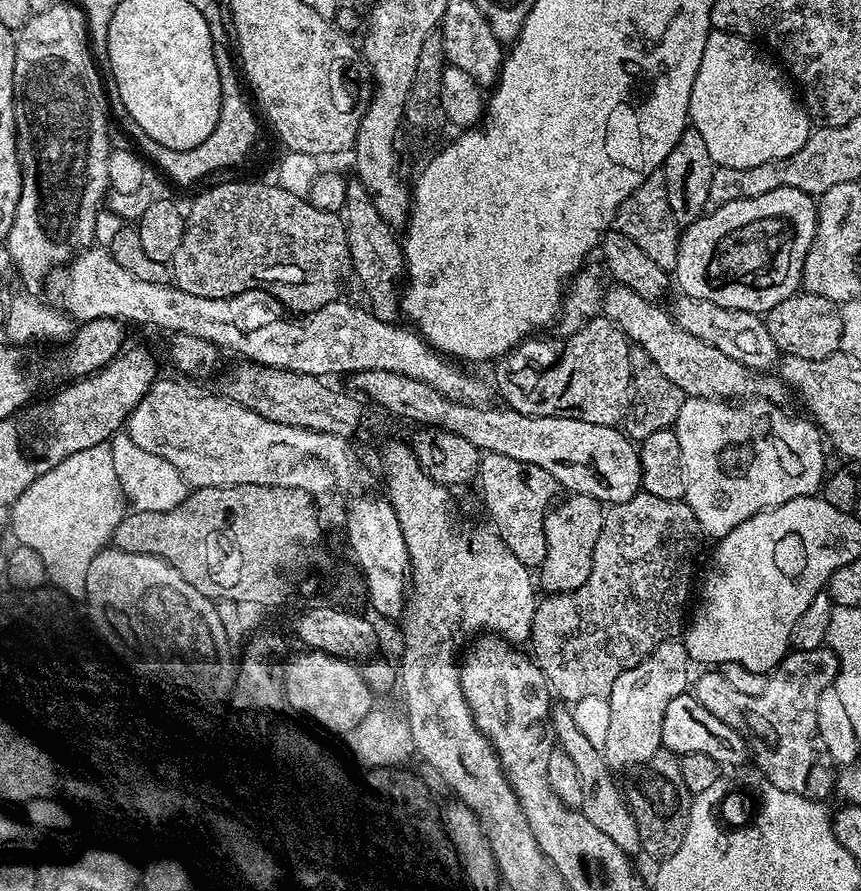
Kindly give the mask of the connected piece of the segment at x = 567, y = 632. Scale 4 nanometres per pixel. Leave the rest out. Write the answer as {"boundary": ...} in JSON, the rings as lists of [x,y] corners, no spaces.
{"boundary":[[[639,492],[634,498],[611,505],[605,511],[590,578],[570,592],[545,595],[533,618],[531,639],[556,663],[554,680],[559,695],[561,692],[569,702],[575,702],[611,693],[614,682],[627,668],[633,668],[652,655],[659,644],[675,633],[672,631],[680,623],[685,623],[688,599],[692,596],[692,575],[700,556],[700,540],[702,533],[696,512],[683,499],[667,500]]]}

